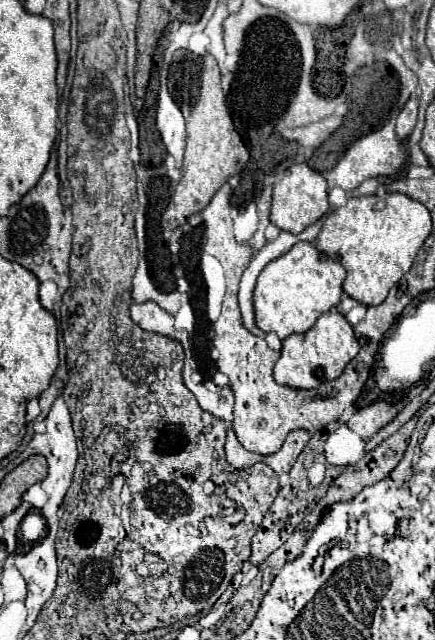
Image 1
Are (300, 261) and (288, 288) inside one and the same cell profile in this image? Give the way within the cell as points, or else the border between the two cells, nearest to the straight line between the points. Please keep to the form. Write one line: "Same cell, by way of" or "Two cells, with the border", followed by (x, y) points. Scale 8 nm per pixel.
Same cell, by way of (294, 275)

